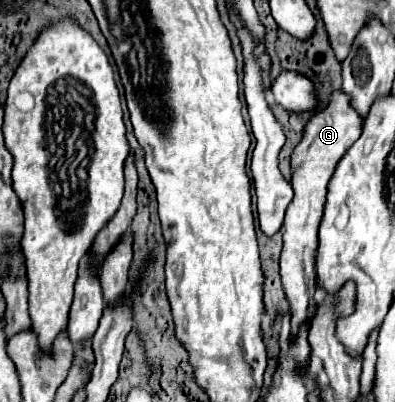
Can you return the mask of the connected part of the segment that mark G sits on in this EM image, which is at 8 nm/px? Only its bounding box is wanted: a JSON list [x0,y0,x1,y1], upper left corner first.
[281,91,363,337]

